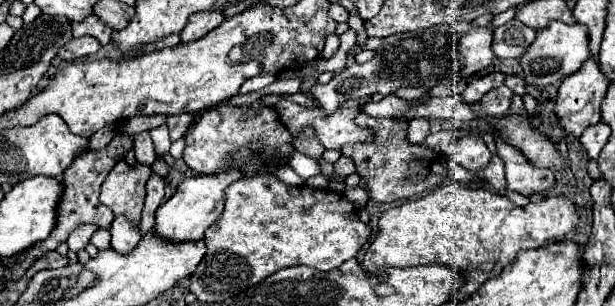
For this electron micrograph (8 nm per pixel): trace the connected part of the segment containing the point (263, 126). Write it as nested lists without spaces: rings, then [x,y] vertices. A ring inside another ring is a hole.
[[[223,102],[207,108],[195,116],[193,126],[185,132],[183,138],[187,144],[183,160],[199,174],[215,174],[233,164],[239,164],[245,176],[253,176],[259,166],[285,162],[285,158],[289,158],[289,152],[293,152],[293,136],[279,124],[275,108],[265,106],[263,102],[247,106],[231,106]]]

